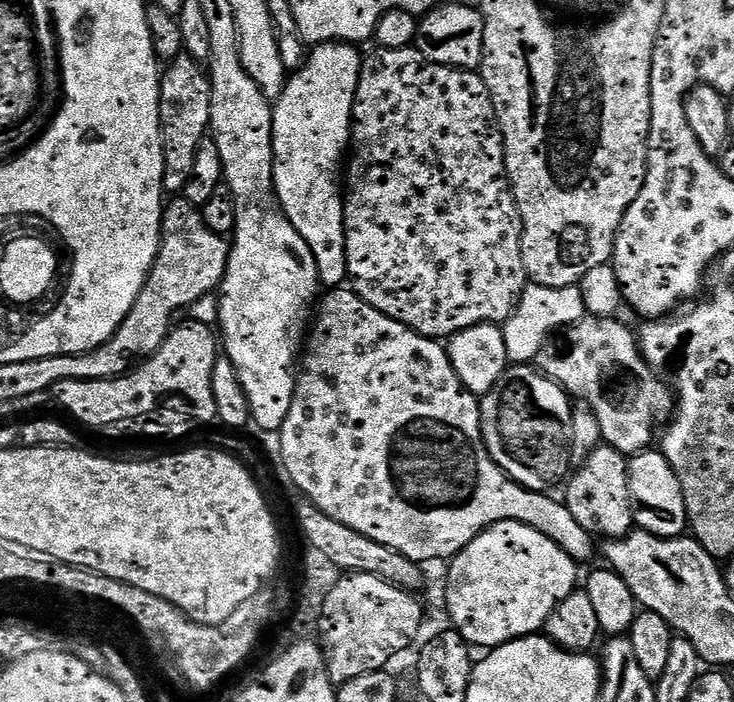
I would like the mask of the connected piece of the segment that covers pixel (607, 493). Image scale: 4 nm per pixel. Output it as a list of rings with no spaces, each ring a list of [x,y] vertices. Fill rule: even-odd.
[[[601,443],[600,447],[594,450],[594,454],[590,454],[590,458],[586,458],[586,462],[571,473],[567,481],[568,493],[563,493],[562,496],[570,514],[574,514],[574,519],[587,532],[595,533],[597,537],[604,536],[605,541],[621,540],[634,528],[628,461],[629,457],[614,450],[609,444]]]

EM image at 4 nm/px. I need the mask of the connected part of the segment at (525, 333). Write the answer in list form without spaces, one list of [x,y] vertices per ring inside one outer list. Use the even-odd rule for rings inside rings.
[[[529,283],[528,289],[524,291],[514,310],[514,314],[502,325],[509,365],[531,365],[539,357],[544,345],[549,343],[553,334],[559,333],[571,324],[576,324],[579,320],[584,319],[585,315],[582,294],[577,285],[551,288],[550,286]]]

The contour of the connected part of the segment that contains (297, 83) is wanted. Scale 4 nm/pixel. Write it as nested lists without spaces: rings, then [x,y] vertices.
[[[348,42],[315,45],[307,53],[303,68],[285,79],[282,94],[274,102],[272,110],[272,173],[276,193],[294,230],[298,230],[306,246],[310,246],[318,266],[320,283],[328,290],[341,287],[348,280],[344,237],[346,196],[342,191],[342,169],[352,142],[352,111],[362,63],[362,52],[356,48],[359,47]]]

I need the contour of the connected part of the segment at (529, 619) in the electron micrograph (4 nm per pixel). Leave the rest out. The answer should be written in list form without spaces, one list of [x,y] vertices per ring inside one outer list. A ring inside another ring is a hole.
[[[513,520],[490,525],[482,534],[478,534],[478,538],[474,538],[474,542],[453,556],[447,568],[448,589],[444,596],[448,599],[451,627],[462,634],[467,644],[483,650],[491,650],[511,640],[539,633],[550,618],[554,606],[558,606],[558,602],[562,602],[562,598],[566,598],[577,587],[577,561],[570,559],[558,545],[550,542],[546,534]]]

